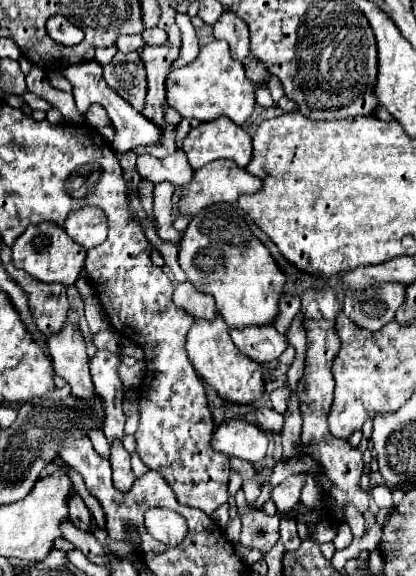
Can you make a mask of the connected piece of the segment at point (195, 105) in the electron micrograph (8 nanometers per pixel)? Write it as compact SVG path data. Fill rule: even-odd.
M223 40L205 44L199 56L181 70L167 76L167 100L181 114L181 118L195 118L199 122L209 122L219 116L231 118L235 124L243 124L255 108L255 86L245 74L245 66L233 60L229 46Z

